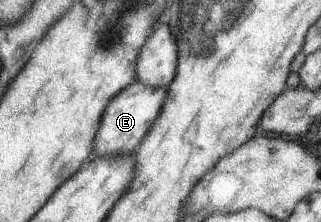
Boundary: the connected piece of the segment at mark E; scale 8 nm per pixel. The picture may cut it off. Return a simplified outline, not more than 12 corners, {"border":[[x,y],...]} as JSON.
{"border":[[136,80],[100,115],[89,159],[132,154],[166,88]]}

